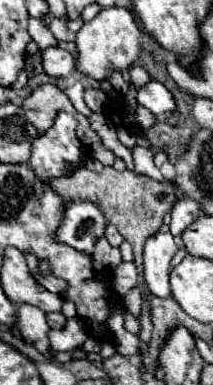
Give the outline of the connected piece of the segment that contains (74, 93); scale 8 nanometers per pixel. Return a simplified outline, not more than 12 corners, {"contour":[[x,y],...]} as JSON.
{"contour":[[80,82],[62,87],[72,105],[86,117],[90,109],[84,103],[84,87]]}

